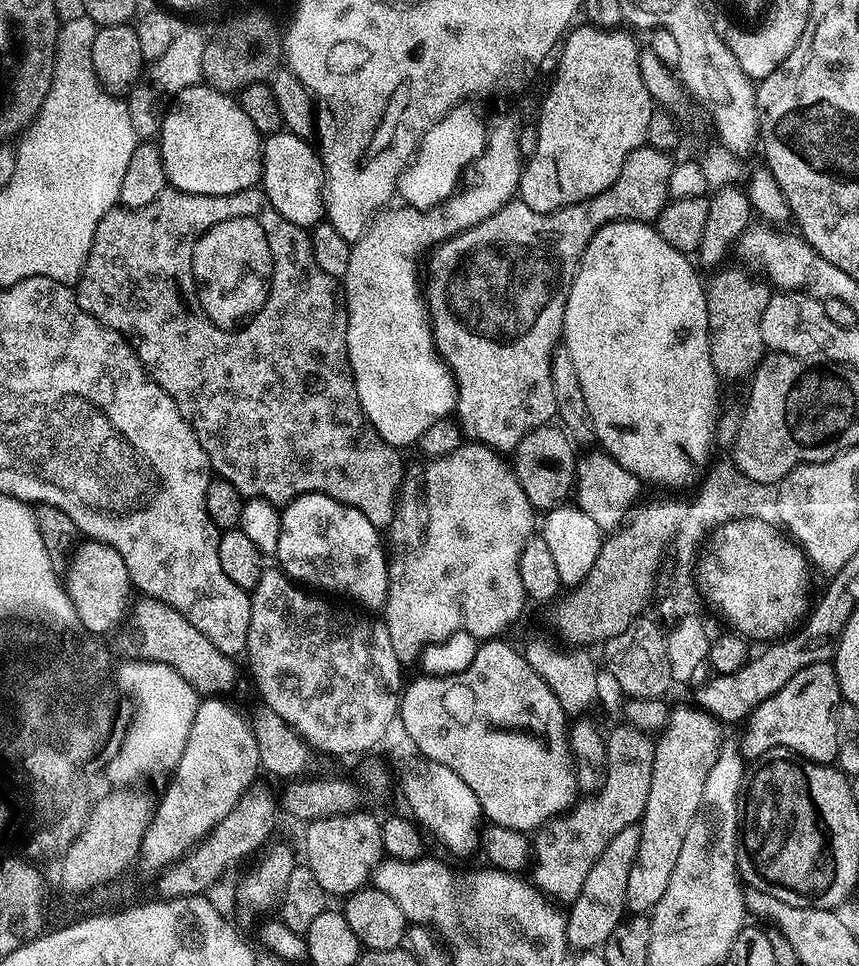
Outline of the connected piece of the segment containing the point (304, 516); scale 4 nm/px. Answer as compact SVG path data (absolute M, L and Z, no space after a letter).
M302 494L297 500L283 505L280 513L278 550L274 560L280 571L301 586L325 588L326 591L337 592L338 595L345 596L364 608L380 610L388 600L389 561L386 548L380 545L380 536L381 529L374 527L370 518L362 514L362 510L354 510L326 494Z

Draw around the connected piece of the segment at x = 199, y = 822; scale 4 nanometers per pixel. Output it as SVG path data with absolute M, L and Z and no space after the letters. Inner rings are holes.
M204 698L197 703L194 722L190 722L190 734L186 738L186 750L182 750L182 758L170 773L172 781L160 800L160 805L154 808L147 832L140 847L143 859L157 860L160 866L167 866L173 860L180 860L187 852L207 836L208 831L244 797L245 792L253 787L256 775L261 775L260 747L256 741L256 730L253 721L247 720L232 704L227 704L224 698Z

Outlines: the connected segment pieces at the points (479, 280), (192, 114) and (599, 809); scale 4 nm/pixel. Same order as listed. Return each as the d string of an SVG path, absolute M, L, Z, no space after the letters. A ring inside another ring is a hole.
M647 146L639 148L629 154L626 162L622 162L622 170L618 174L618 178L614 178L614 182L606 190L602 190L602 194L591 196L590 199L584 200L580 204L559 208L557 212L535 212L530 210L530 206L523 204L519 198L513 198L506 206L502 206L502 210L490 214L490 218L486 218L482 223L464 229L457 236L452 236L449 240L444 240L431 249L430 255L427 257L429 260L428 280L426 276L426 307L432 326L432 343L440 359L448 365L449 372L456 380L454 419L459 425L461 433L469 441L491 448L492 451L499 454L512 454L515 453L518 442L522 442L522 438L526 438L532 430L553 423L556 416L556 403L554 402L554 382L550 378L550 362L553 352L556 351L562 340L566 302L576 277L576 271L580 269L580 260L584 256L586 246L592 241L594 234L598 234L598 230L602 230L602 226L612 224L616 220L655 221L661 210L664 209L664 205L670 200L668 191L670 190L673 163L673 157L667 152L659 152Z
M201 82L174 97L160 123L158 143L164 173L175 191L225 196L255 188L264 170L262 134L242 114L239 99Z
M621 722L612 733L607 733L606 739L608 769L606 782L602 782L599 792L577 799L567 812L541 824L535 833L536 840L534 836L531 883L544 896L556 902L571 902L578 898L587 875L606 846L610 846L610 840L621 830L626 830L626 826L641 823L646 810L646 798L650 798L650 778L654 774L656 761L653 737L627 722Z

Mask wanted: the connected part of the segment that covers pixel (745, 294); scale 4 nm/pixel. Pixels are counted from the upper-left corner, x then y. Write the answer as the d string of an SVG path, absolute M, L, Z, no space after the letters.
M724 266L715 273L716 276L706 284L708 294L708 341L710 342L710 362L714 362L717 376L742 376L755 372L760 357L765 355L766 349L762 340L763 312L772 300L774 288L767 279L759 280L751 276L744 268L728 268Z

